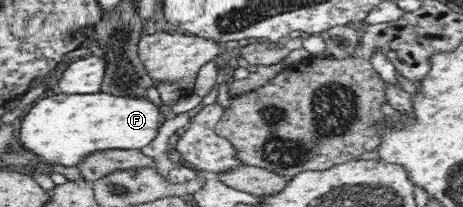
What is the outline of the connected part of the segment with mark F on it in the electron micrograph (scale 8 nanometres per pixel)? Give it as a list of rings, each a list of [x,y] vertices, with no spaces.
[[[109,93],[54,94],[33,103],[20,121],[20,145],[45,163],[77,168],[95,152],[141,149],[158,133],[160,111],[149,99],[121,97]]]

